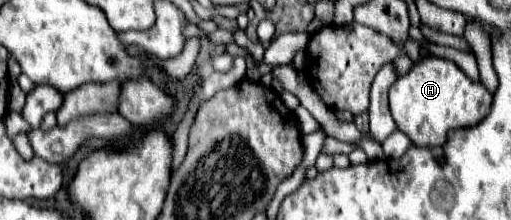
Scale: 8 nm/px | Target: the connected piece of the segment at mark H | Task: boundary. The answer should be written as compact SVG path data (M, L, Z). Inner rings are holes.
M424 57L388 91L390 113L396 127L408 135L416 147L442 147L448 133L478 125L490 111L492 95L480 83L472 83L464 71L450 59Z

